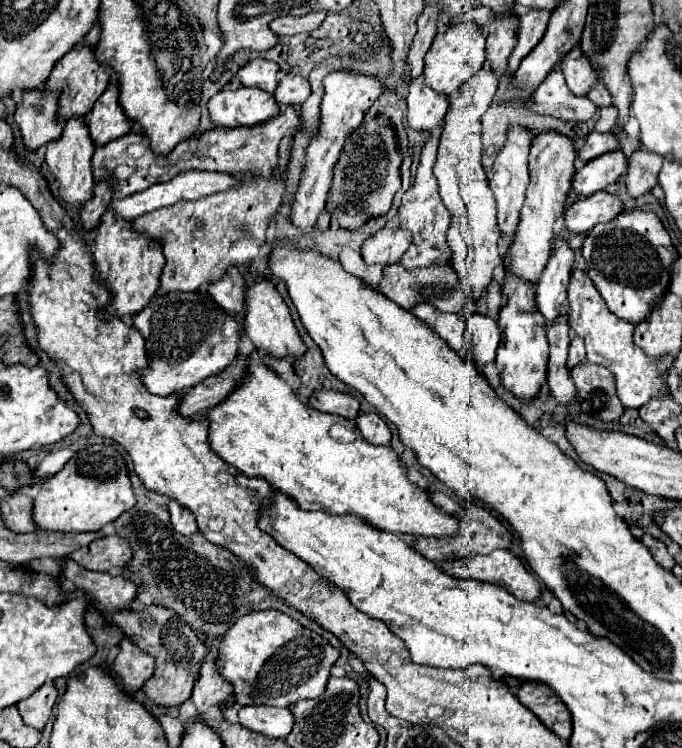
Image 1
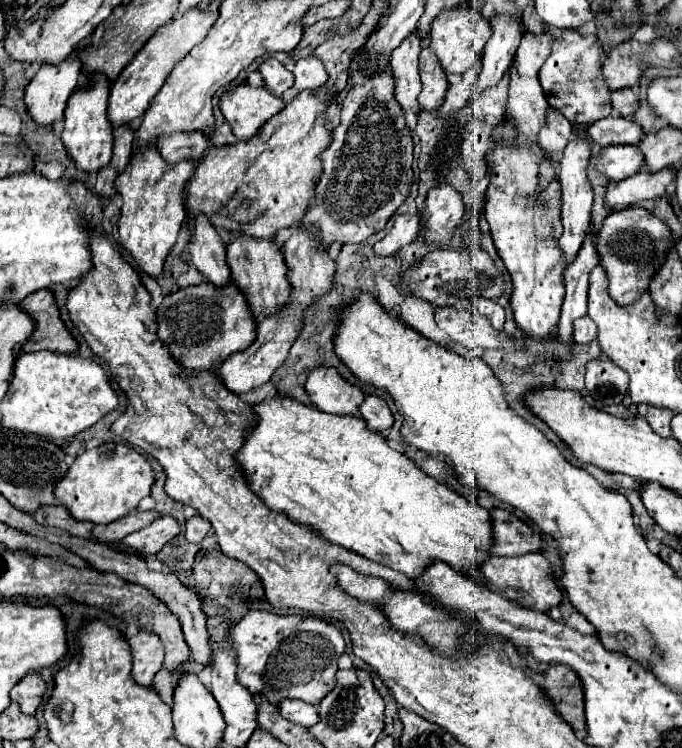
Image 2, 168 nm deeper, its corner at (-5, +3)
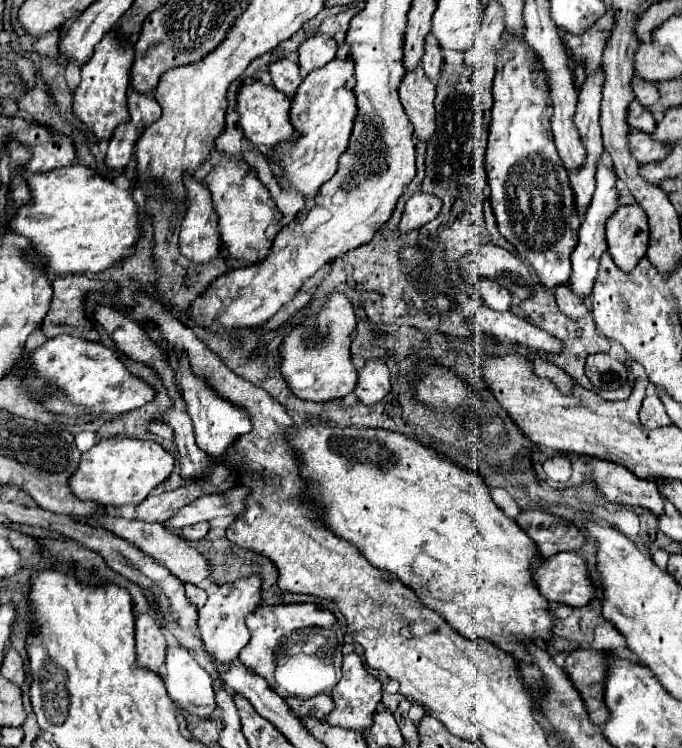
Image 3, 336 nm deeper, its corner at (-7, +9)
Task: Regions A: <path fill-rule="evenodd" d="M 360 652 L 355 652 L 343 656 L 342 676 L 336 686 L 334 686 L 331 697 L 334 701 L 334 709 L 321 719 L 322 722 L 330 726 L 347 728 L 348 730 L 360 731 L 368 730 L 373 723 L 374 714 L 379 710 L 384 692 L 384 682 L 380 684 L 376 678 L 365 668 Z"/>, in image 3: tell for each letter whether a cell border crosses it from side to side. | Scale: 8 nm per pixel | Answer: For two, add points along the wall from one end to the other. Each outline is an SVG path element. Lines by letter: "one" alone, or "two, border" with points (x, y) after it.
A: one

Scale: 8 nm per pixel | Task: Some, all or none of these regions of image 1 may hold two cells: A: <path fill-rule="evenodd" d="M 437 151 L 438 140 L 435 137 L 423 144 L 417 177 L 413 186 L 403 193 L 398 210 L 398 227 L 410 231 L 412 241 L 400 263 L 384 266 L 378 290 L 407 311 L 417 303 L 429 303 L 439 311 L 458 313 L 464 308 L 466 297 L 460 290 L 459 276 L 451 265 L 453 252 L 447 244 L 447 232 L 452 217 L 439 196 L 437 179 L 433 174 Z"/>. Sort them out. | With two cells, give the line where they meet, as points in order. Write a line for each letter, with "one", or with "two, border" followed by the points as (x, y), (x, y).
A: two, border (399, 264), (406, 268), (434, 264), (450, 265)

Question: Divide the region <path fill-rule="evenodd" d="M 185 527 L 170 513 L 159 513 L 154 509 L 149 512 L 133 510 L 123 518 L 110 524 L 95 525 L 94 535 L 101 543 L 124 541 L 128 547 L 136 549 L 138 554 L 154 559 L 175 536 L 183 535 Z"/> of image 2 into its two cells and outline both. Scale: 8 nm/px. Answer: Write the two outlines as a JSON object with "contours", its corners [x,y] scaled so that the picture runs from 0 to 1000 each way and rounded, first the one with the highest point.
{"contours":[[[[226,680],[218,682],[218,684],[195,682],[180,693],[161,698],[161,701],[139,702],[138,715],[148,726],[166,725],[169,722],[180,723],[182,718],[216,705],[238,689],[239,686],[233,686]]],[[[243,686],[223,701],[194,715],[180,719],[182,727],[199,734],[202,741],[217,747],[226,747],[235,735],[242,733],[245,725],[251,725],[257,717],[268,715],[271,705],[264,702],[257,690]]]]}

